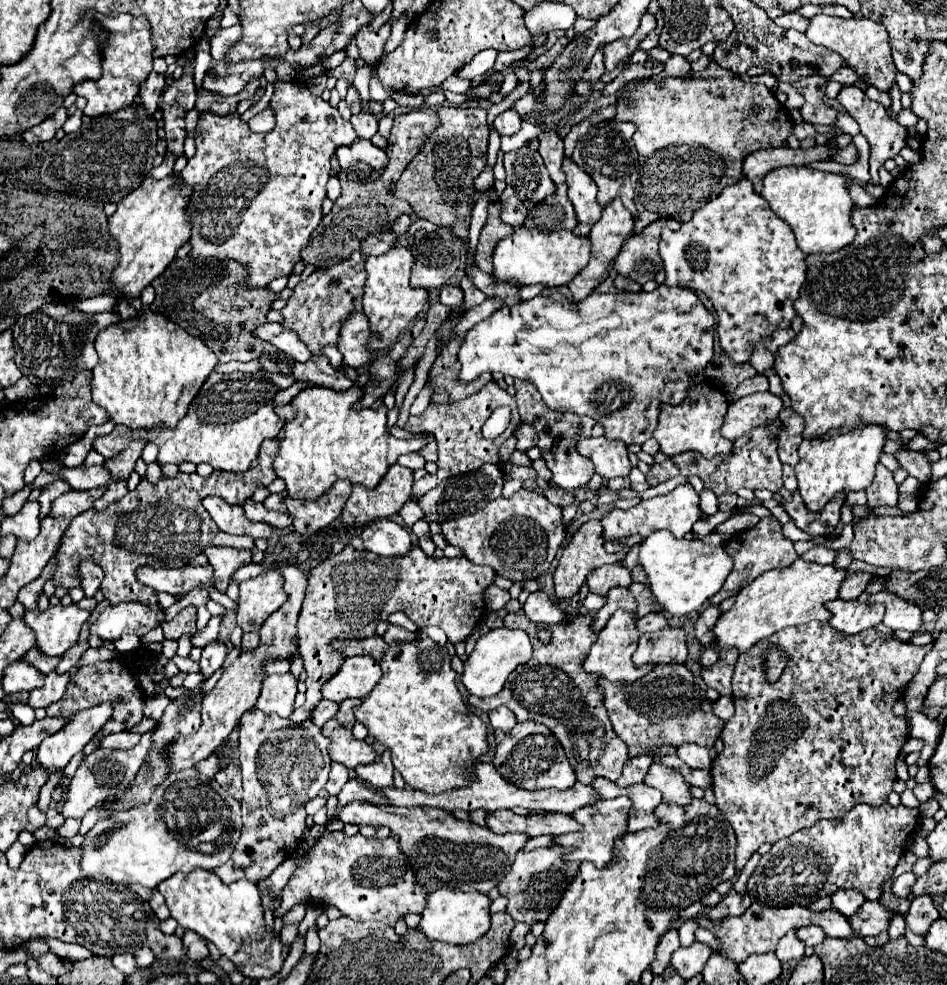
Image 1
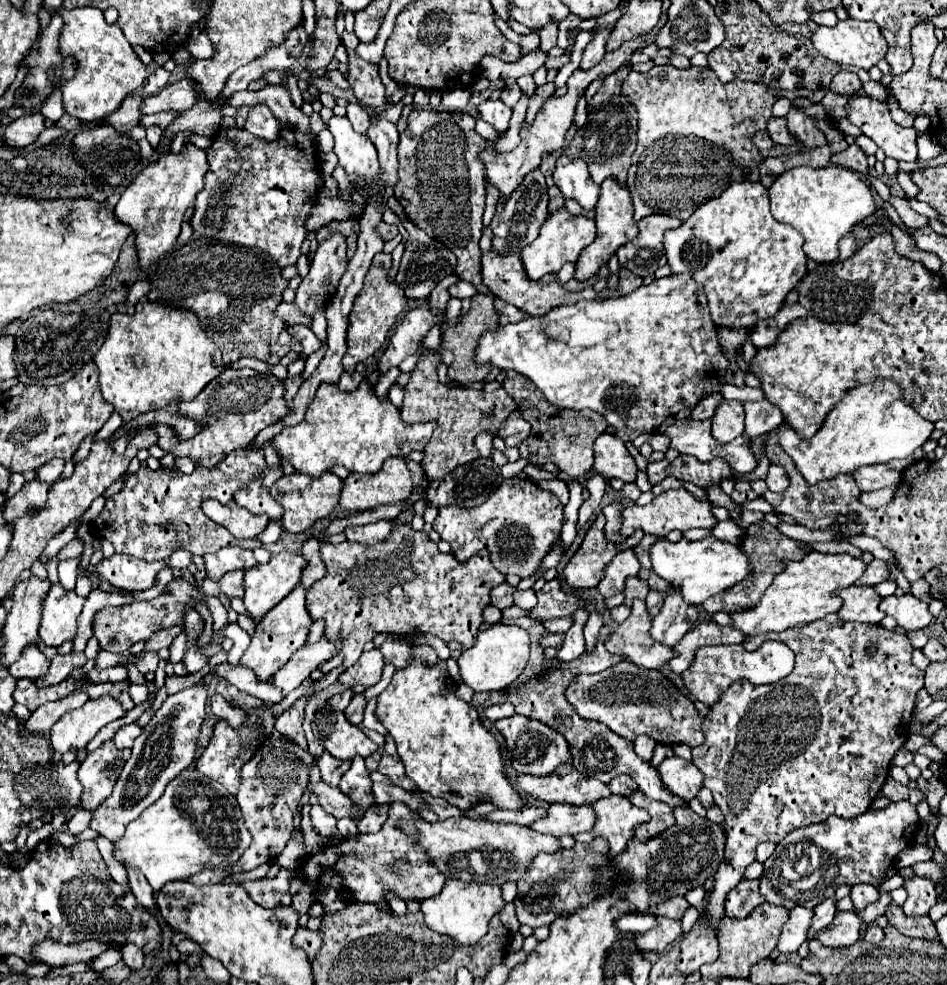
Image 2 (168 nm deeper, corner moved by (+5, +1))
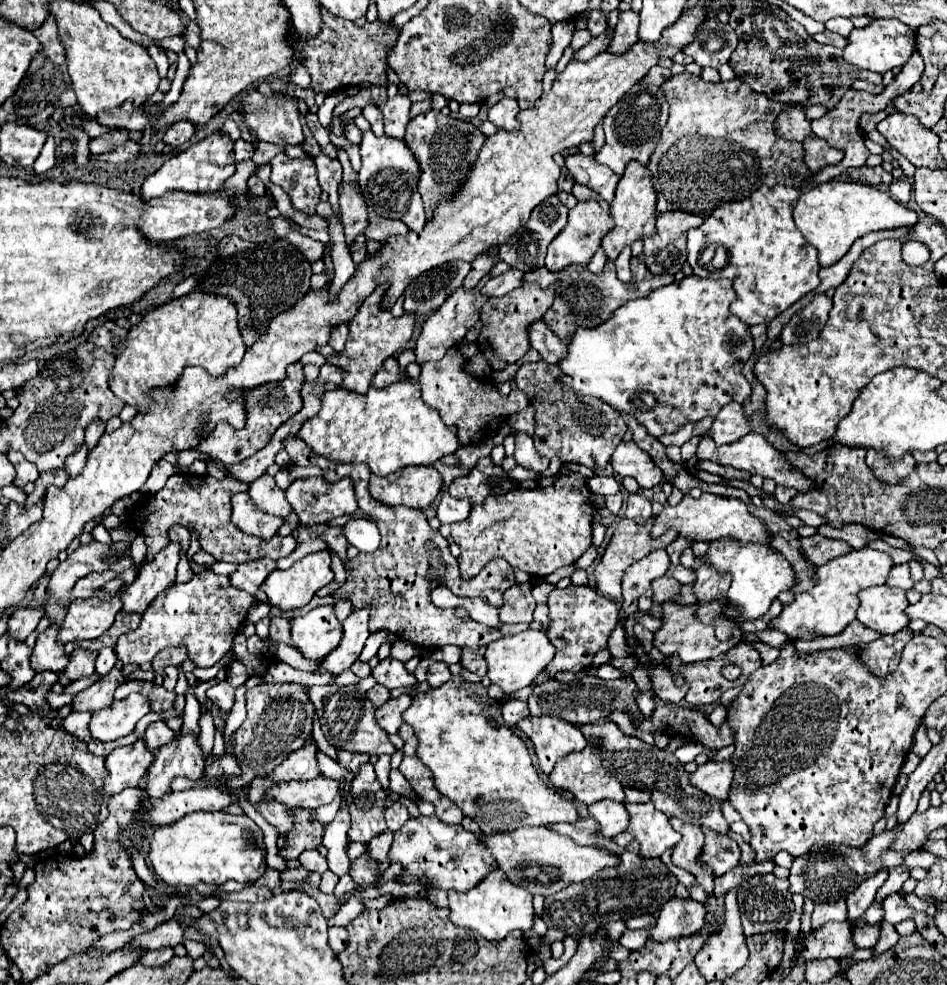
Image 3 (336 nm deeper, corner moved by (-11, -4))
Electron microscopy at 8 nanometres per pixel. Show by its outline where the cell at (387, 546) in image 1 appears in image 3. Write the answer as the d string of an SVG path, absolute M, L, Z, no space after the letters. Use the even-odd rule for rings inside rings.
M356 518L348 520L342 526L342 534L346 540L356 546L360 552L374 552L378 548L378 528L368 518Z

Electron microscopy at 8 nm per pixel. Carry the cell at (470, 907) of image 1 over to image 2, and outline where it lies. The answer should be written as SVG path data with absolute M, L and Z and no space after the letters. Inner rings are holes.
M452 879L452 881L444 883L444 889L440 895L436 895L432 899L424 899L420 905L422 905L422 913L424 913L424 923L428 925L428 929L432 929L440 935L448 935L454 941L458 941L460 945L474 945L486 935L488 921L502 909L504 899L502 899L500 887L496 887L496 885L460 883L460 881Z

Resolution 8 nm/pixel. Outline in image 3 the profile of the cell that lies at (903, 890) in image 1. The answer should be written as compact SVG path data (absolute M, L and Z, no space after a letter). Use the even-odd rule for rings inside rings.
M874 924L874 926L854 926L852 928L852 940L854 940L854 944L856 944L856 948L872 948L872 944L876 944L876 936L878 936L878 932L876 932L876 928L878 928L878 924Z

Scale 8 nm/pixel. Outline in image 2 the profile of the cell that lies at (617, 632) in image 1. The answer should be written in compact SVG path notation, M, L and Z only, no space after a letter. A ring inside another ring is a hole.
M634 599L630 617L624 623L620 623L616 631L610 633L610 637L606 639L604 643L606 651L638 667L660 669L664 663L668 663L674 657L674 651L660 643L652 643L652 639L648 639L650 623L652 621L646 613L644 601Z

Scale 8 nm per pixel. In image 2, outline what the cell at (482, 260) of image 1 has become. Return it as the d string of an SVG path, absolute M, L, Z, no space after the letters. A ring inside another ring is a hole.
M494 249L490 251L484 251L482 253L482 281L484 285L494 293L498 295L500 299L504 299L506 303L512 303L520 309L524 309L528 315L544 315L544 311L550 311L552 307L560 307L560 305L566 305L566 303L574 303L574 301L580 301L580 299L594 299L594 297L618 297L618 295L624 295L624 293L630 293L632 289L638 289L642 285L642 279L632 275L630 271L624 271L620 269L620 287L616 291L610 291L610 289L604 289L602 293L594 293L594 289L584 289L580 293L570 293L566 291L558 281L556 281L556 275L544 275L542 279L538 281L532 281L524 275L524 267L520 263L520 255L516 251L508 251L508 255L498 255Z

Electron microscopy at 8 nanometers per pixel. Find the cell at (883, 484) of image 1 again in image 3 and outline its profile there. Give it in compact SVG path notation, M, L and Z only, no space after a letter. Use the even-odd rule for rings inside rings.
M868 448L866 464L872 468L874 476L886 484L898 484L904 476L912 474L916 468L916 462L910 454L904 454L900 460L890 460L888 456L874 452L874 448Z

